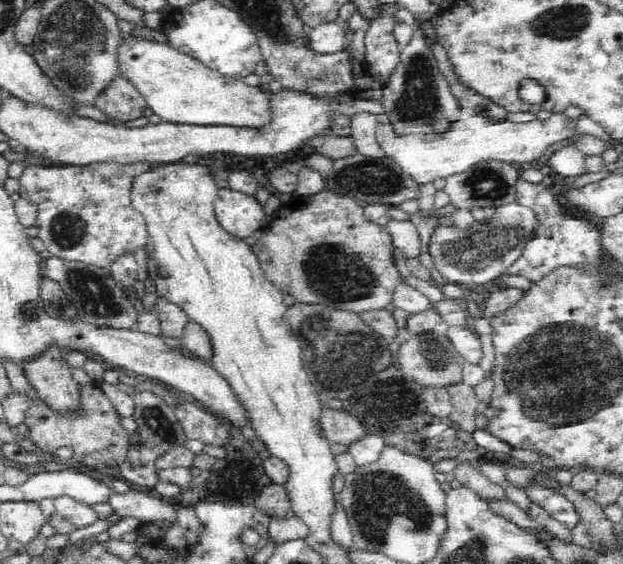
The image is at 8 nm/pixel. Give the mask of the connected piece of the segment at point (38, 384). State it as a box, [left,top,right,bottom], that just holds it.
[22,344,80,410]

